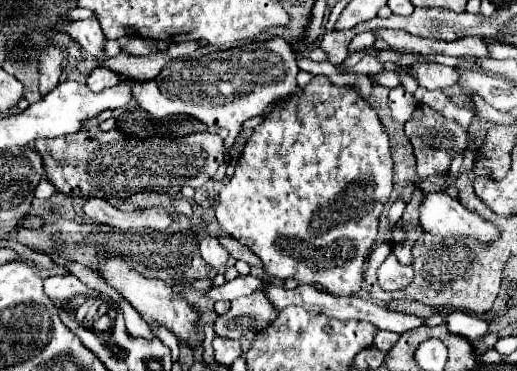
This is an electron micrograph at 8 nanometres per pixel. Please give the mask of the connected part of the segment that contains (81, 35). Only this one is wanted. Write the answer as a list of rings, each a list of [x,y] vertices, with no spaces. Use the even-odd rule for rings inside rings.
[[[96,17],[92,19],[82,19],[82,21],[56,21],[54,29],[60,33],[70,35],[80,49],[84,51],[84,55],[92,57],[94,61],[102,61],[104,53],[102,53],[102,43],[106,41]]]

